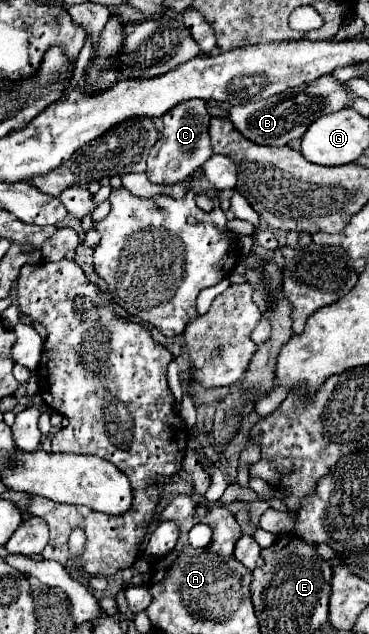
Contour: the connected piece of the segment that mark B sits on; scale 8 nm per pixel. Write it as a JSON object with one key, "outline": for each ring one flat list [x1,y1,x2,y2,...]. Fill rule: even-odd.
{"outline":[[330,74,326,78,316,78,310,86,298,86,298,90,286,90,286,94,276,94,266,102,250,102,244,106,230,108,230,120,238,132,242,132,248,140,266,146,286,146,294,138,302,138,308,126,326,114,342,110,348,106,348,92,342,84,338,84]]}

